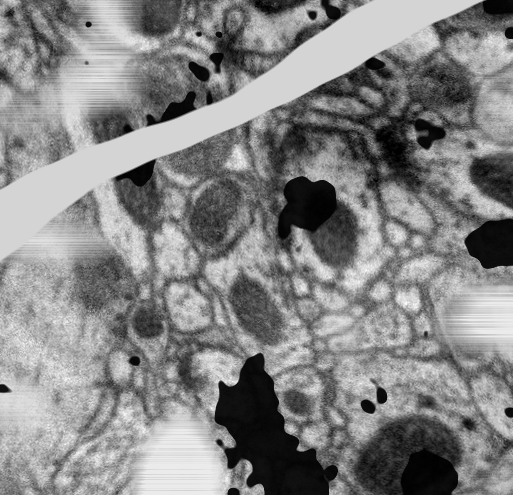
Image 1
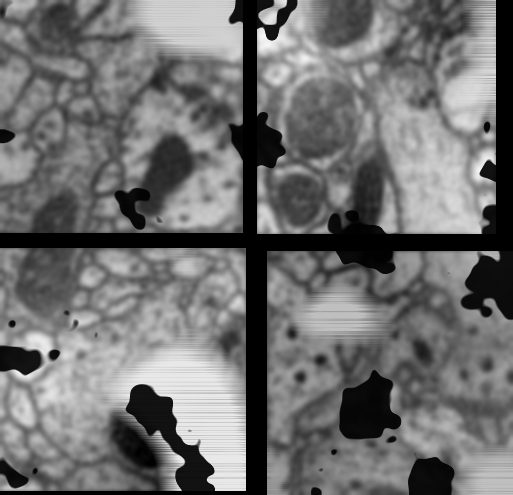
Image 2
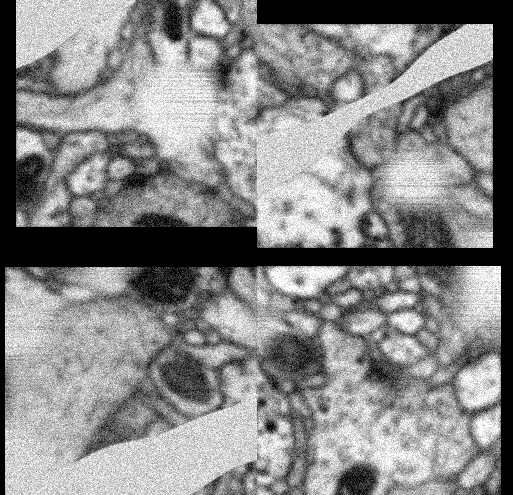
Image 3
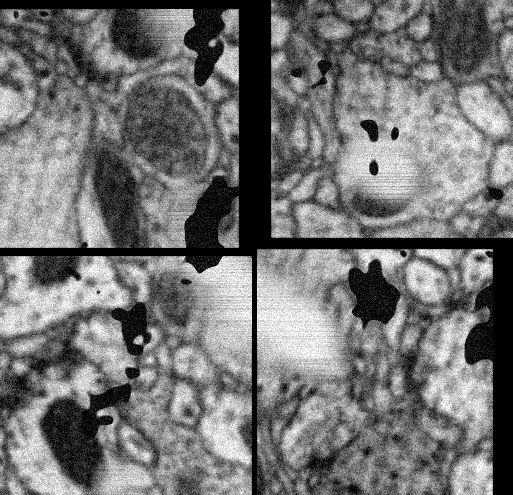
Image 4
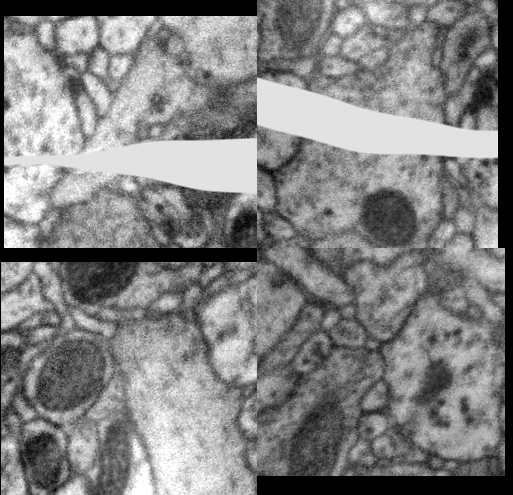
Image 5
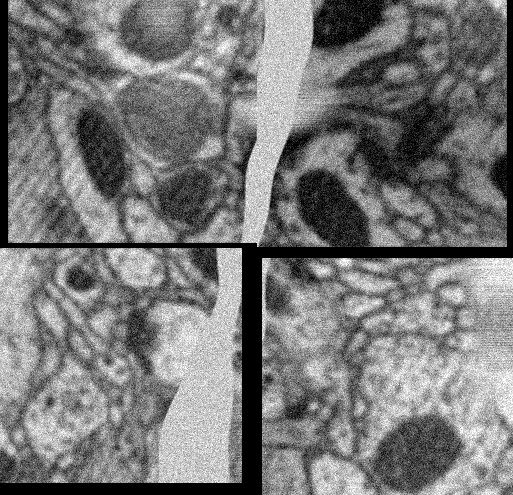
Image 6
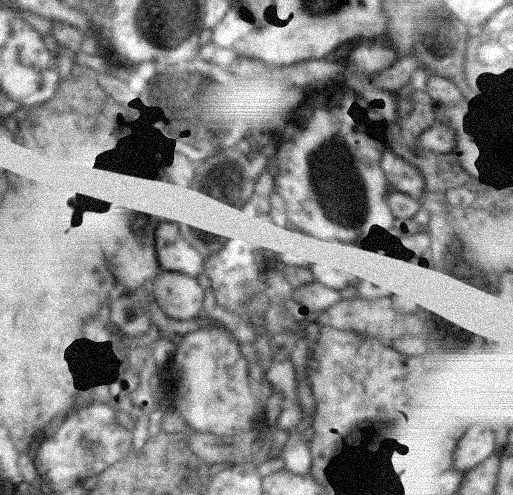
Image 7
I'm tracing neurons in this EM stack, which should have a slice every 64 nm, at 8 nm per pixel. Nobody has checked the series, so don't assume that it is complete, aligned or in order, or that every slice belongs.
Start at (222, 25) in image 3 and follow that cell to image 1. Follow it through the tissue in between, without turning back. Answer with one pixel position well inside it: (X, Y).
(172, 254)

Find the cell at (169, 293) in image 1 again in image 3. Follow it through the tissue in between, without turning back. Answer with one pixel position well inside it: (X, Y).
(203, 54)

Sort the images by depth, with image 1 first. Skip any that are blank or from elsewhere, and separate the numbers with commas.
1, 6, 7, 4, 2, 5, 3

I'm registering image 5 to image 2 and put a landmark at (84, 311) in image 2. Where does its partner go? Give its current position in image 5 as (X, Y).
(339, 59)

